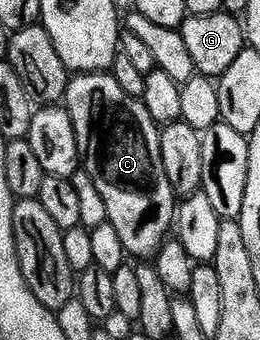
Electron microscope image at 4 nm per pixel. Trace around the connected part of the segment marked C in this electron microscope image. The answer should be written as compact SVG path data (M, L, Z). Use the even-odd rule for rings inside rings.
M90 71L76 73L69 78L62 106L73 122L82 169L90 173L98 193L102 193L102 201L106 201L106 222L114 225L129 256L137 255L135 258L140 261L155 256L173 226L178 199L172 194L170 181L166 181L166 169L162 169L160 156L160 132L150 113L146 113L146 105L139 98L128 96L111 73Z

